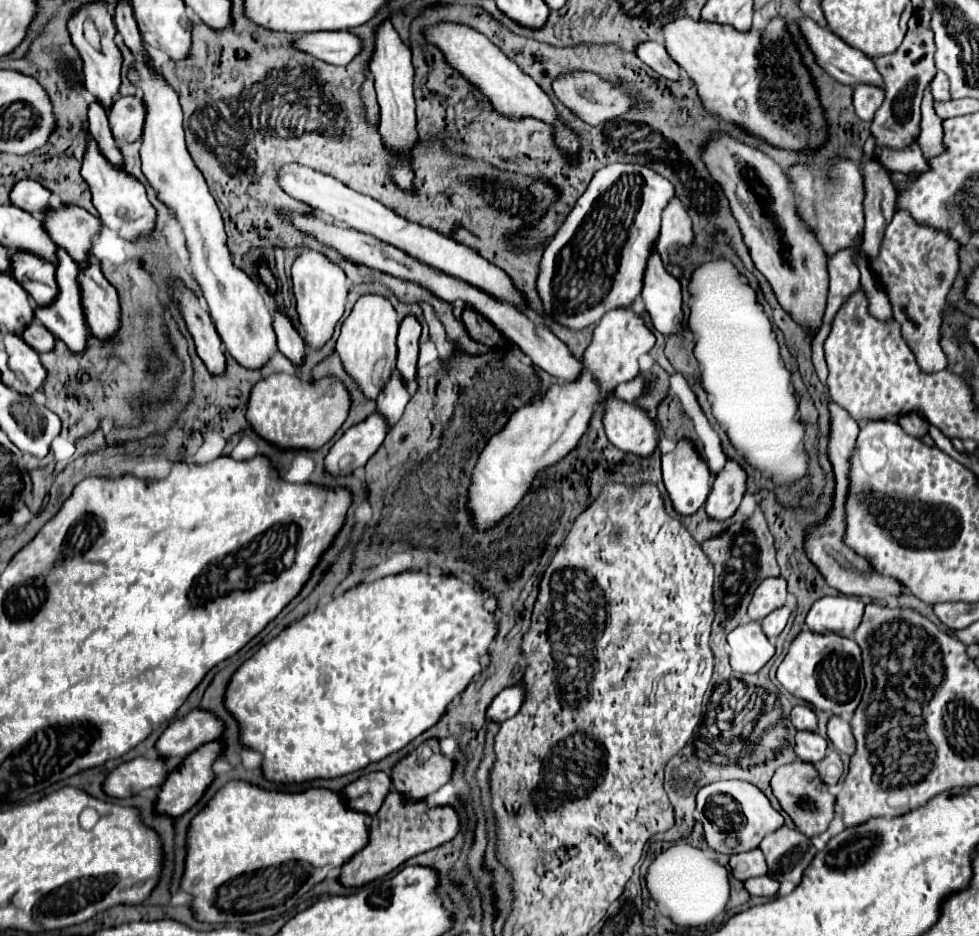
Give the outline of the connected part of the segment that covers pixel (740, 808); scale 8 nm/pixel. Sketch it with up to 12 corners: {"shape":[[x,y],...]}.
{"shape":[[719,780],[697,792],[707,844],[757,848],[783,816],[755,784]]}

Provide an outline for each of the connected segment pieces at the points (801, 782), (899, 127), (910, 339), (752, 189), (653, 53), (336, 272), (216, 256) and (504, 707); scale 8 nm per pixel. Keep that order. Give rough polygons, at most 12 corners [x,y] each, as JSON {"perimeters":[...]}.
{"perimeters":[[[815,764],[773,774],[781,808],[809,838],[827,832],[835,796]],[[915,10],[903,44],[877,58],[885,102],[875,146],[905,150],[921,134],[935,70],[931,12]],[[899,210],[871,262],[925,374],[961,242]],[[715,136],[703,160],[757,270],[815,334],[829,258],[781,168]],[[643,42],[639,60],[659,76],[675,82],[683,70],[659,42]],[[313,248],[293,262],[293,294],[311,348],[347,302],[345,270]],[[159,72],[129,78],[147,106],[143,174],[183,228],[225,352],[277,352],[273,302],[233,264],[219,208]],[[523,682],[505,688],[491,702],[493,722],[515,716],[527,688]]]}

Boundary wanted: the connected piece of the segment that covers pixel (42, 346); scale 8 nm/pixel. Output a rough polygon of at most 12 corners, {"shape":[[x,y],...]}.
{"shape":[[41,322],[23,332],[23,340],[37,352],[53,352],[55,336]]}

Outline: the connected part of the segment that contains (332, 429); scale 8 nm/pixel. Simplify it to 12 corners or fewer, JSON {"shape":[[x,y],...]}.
{"shape":[[275,372],[249,398],[253,430],[317,450],[349,416],[337,376]]}

